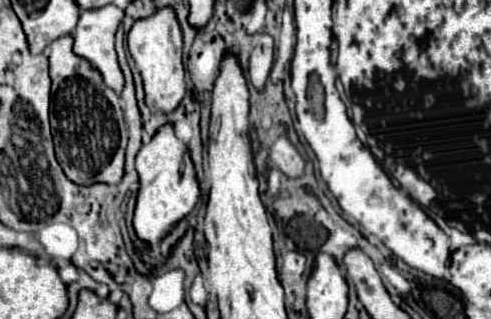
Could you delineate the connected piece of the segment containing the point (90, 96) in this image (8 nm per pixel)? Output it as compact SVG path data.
M64 35L48 47L52 105L50 125L54 135L56 157L68 175L78 185L96 181L116 185L124 177L124 155L128 143L128 127L124 123L120 97L106 87L100 71L84 57L72 51L74 37Z

